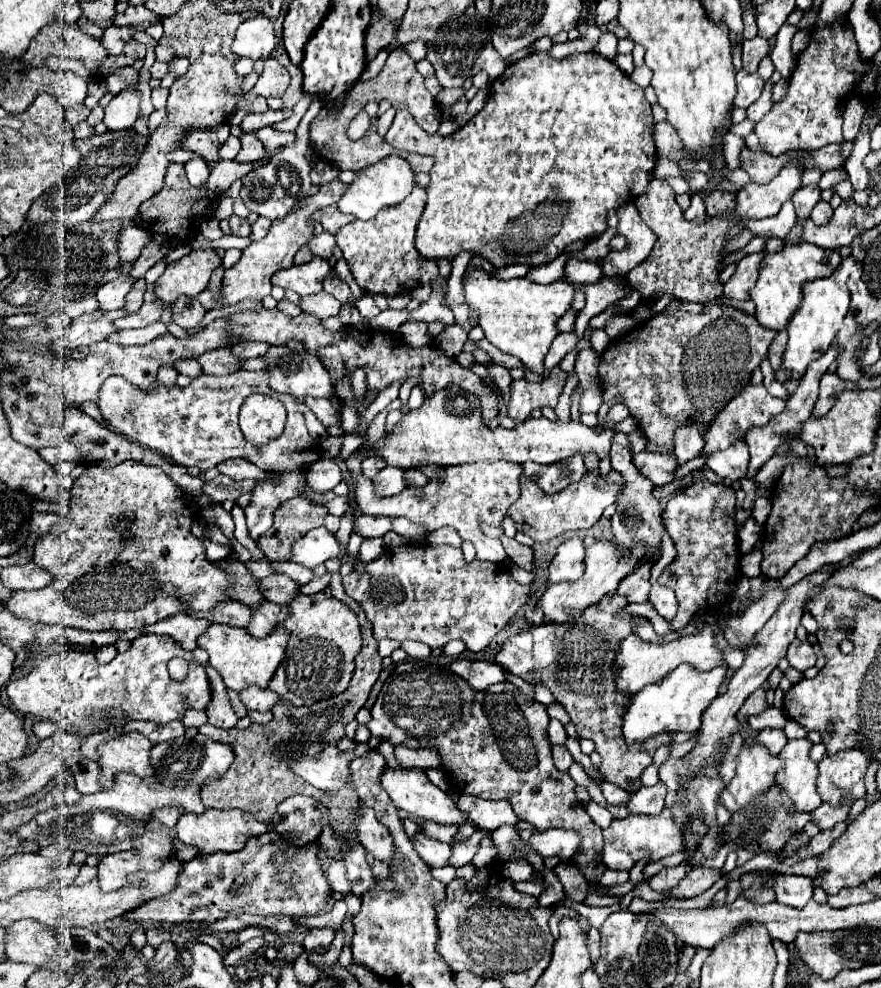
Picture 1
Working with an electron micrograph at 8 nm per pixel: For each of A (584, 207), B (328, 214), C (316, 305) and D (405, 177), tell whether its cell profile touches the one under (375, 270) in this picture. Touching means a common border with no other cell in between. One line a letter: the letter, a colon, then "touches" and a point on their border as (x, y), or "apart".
A: touches (416, 228)
B: touches (344, 224)
C: apart
D: touches (386, 206)

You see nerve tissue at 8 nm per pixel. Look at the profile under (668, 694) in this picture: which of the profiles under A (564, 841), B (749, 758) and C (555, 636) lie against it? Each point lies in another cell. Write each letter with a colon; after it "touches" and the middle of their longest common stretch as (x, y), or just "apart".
A: apart
B: apart
C: touches (637, 741)

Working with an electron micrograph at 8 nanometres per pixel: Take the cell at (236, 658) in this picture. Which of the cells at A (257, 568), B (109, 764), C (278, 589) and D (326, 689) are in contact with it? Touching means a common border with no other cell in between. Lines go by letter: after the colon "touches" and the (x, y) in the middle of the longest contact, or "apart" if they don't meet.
A: apart
B: apart
C: apart
D: touches (283, 655)

